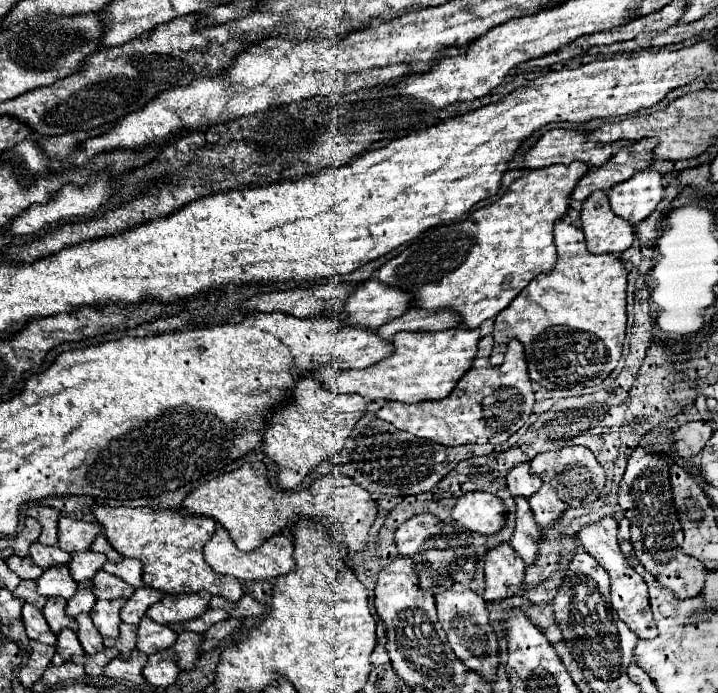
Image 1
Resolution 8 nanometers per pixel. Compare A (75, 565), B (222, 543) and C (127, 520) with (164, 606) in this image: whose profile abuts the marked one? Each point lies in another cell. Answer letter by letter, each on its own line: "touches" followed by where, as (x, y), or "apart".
A: apart
B: apart
C: touches (191, 593)

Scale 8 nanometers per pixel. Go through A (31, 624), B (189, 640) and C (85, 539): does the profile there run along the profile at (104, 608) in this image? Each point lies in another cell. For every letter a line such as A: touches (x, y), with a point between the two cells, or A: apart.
A: apart
B: apart
C: apart

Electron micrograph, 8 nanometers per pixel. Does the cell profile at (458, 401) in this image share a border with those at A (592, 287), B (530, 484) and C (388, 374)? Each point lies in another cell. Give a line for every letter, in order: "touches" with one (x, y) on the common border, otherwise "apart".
A: touches (524, 355)
B: apart
C: touches (449, 392)

